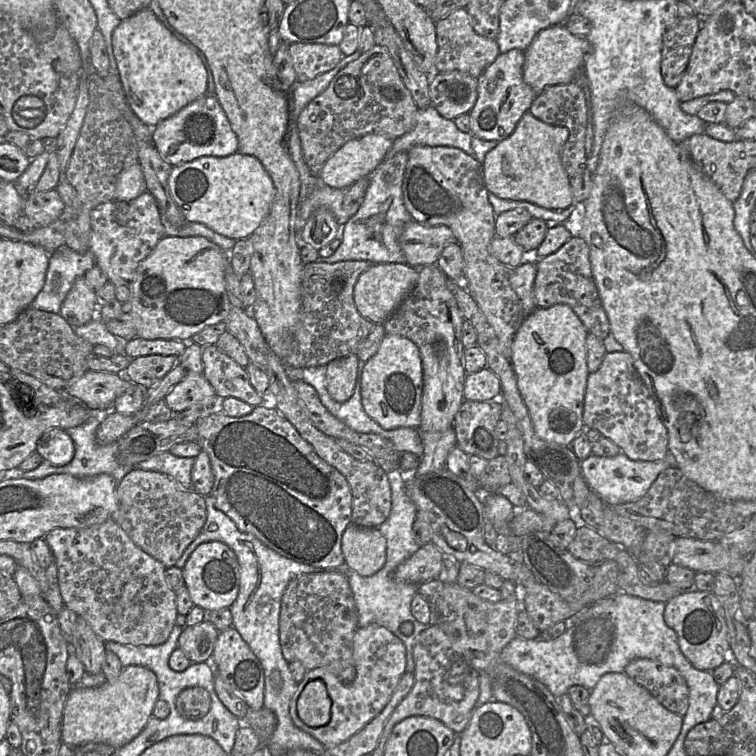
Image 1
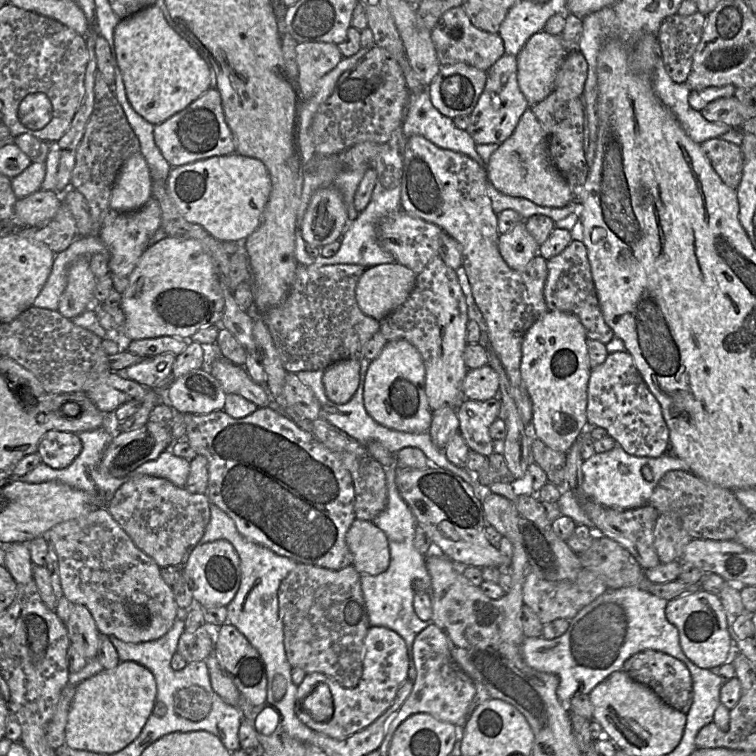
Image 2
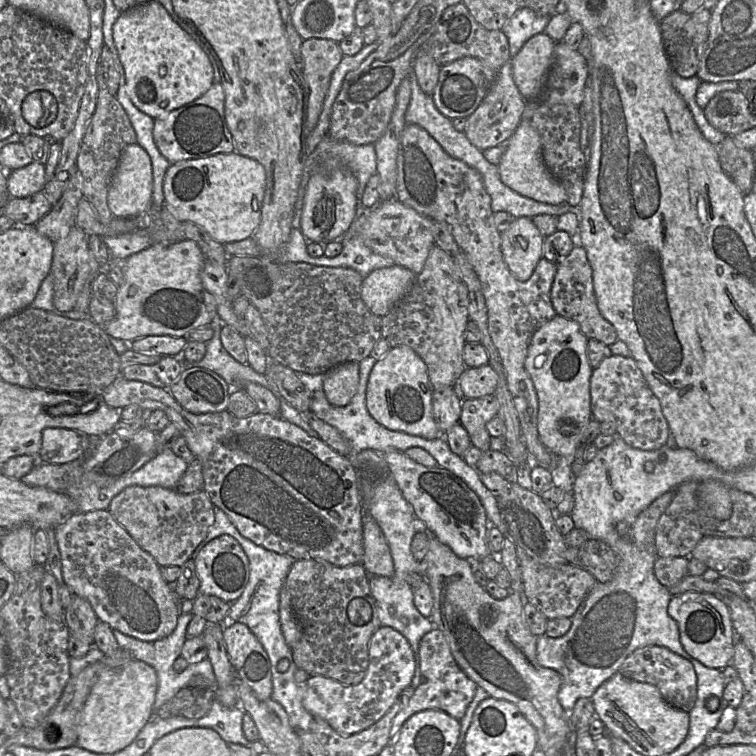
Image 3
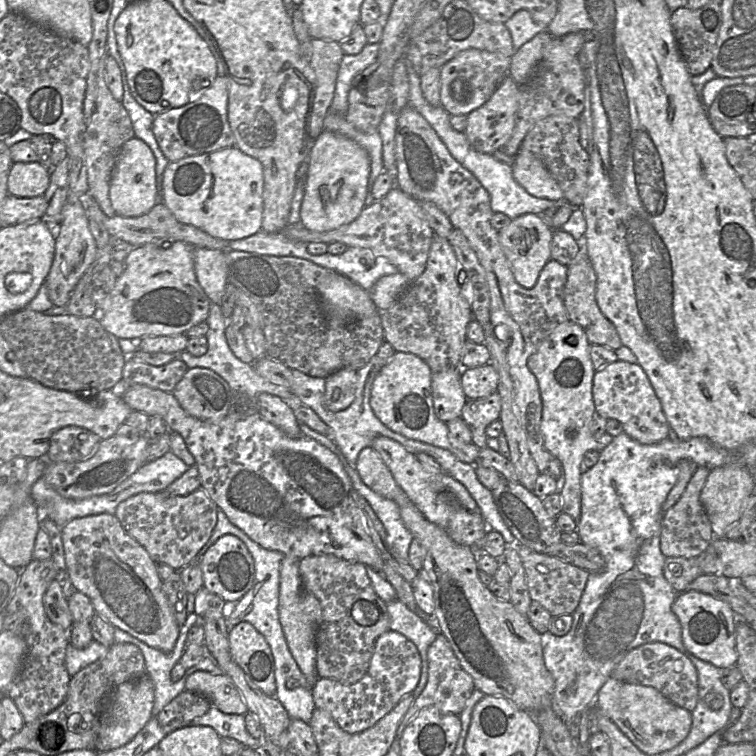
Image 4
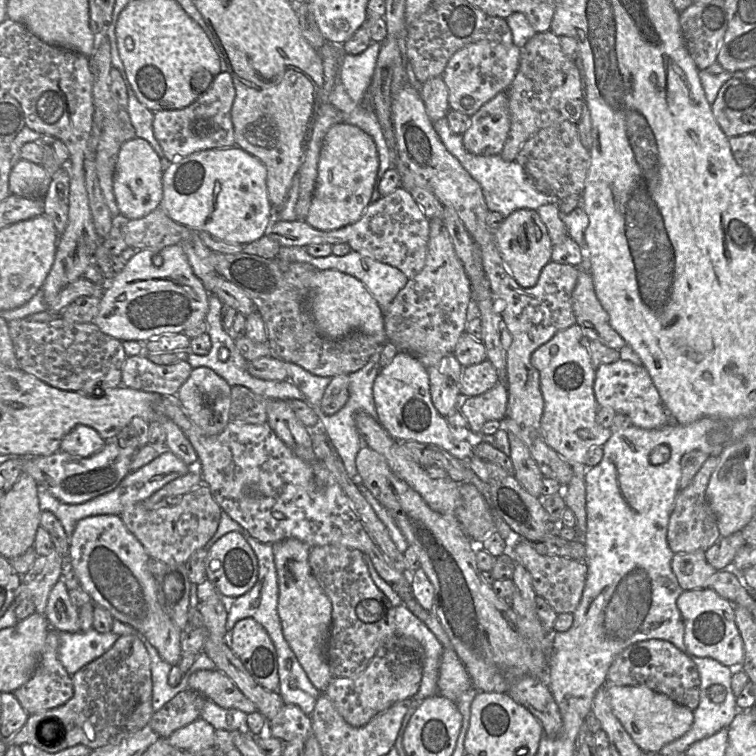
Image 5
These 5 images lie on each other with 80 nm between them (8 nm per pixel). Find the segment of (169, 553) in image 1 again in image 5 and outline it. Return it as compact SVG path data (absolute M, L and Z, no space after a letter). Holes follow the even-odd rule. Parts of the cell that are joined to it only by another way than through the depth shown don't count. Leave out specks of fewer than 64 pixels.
M201 483L177 499L177 503L158 509L147 509L142 502L126 508L120 518L126 528L145 548L149 557L165 564L187 563L190 556L203 548L215 534L222 509L214 500L209 487Z

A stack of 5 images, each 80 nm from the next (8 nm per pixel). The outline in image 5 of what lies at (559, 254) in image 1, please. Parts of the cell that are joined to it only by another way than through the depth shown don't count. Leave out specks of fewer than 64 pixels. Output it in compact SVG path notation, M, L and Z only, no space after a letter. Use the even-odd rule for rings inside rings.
M579 268L578 279L572 293L572 309L576 324L588 341L595 340L615 350L626 345L611 327L608 314L598 301L591 273Z

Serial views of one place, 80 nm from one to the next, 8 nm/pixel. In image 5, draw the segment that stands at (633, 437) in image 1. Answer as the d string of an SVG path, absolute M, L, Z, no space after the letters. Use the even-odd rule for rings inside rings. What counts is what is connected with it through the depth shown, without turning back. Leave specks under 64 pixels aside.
M618 359L615 362L601 364L595 369L593 385L594 396L600 407L610 407L615 412L627 415L631 424L643 429L656 429L670 423L670 415L664 408L659 392L652 379L641 365Z

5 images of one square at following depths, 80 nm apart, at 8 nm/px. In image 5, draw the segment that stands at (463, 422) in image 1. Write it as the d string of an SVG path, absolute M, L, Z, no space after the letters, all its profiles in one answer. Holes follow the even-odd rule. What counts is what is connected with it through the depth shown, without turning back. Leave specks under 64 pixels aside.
M498 381L486 392L472 397L463 397L459 410L469 423L470 430L482 434L485 422L502 420L507 415L508 390L505 381Z

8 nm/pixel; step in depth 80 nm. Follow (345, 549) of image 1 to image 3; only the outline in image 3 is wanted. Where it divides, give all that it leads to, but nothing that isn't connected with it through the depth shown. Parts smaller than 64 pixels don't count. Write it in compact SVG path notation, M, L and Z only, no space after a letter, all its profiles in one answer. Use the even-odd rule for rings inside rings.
M363 515L363 548L361 565L370 576L391 577L394 565L385 536L378 524Z

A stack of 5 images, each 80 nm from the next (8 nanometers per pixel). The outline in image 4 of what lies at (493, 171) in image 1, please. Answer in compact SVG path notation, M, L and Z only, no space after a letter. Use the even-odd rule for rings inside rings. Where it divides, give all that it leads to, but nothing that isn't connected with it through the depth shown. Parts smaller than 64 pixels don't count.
M520 148L512 162L514 179L532 196L553 201L564 199L556 180L531 151Z

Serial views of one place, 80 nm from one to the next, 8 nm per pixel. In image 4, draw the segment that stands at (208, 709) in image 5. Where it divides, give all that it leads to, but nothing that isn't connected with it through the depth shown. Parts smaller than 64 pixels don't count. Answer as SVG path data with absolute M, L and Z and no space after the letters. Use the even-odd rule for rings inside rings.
M211 706L203 716L195 718L187 726L209 726L220 737L233 738L243 746L252 749L256 749L265 741L255 739L248 733L245 726L245 715L225 714L215 706Z

